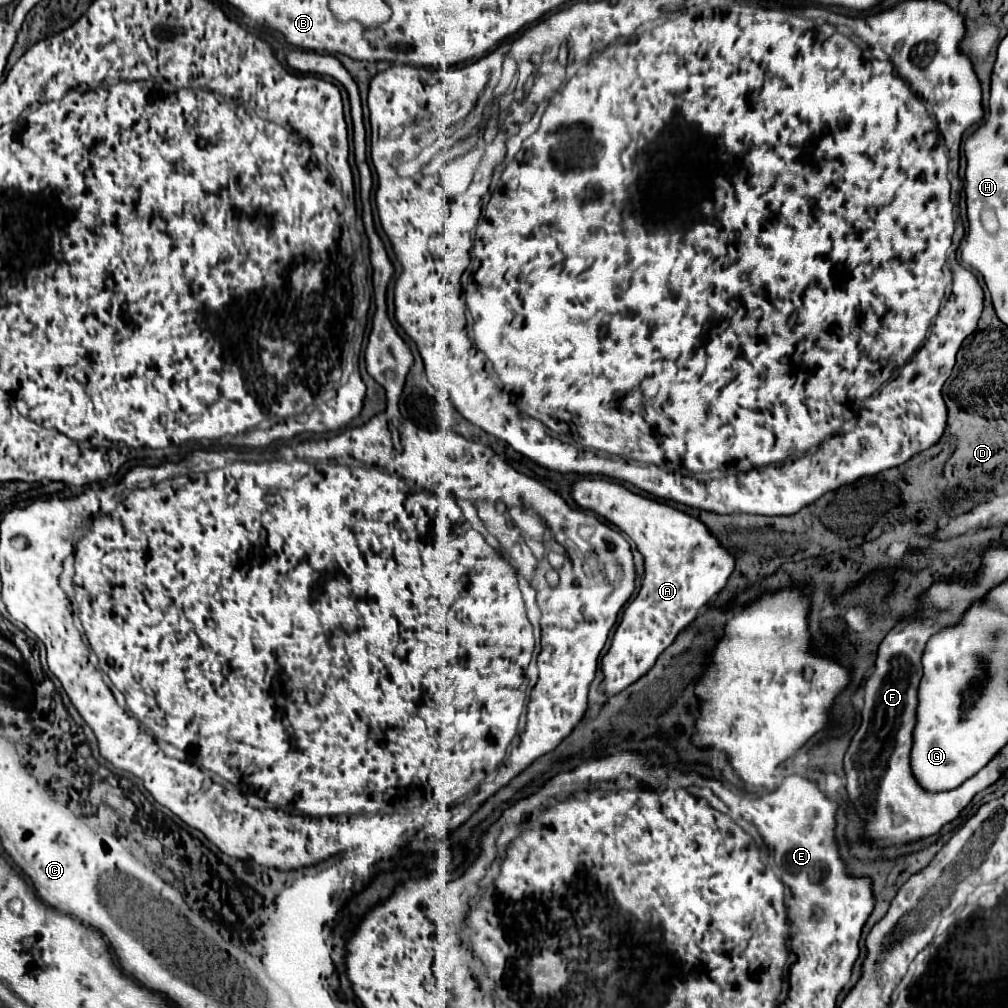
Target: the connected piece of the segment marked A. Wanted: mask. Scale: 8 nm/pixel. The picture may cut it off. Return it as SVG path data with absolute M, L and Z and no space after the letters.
M585 477L571 485L571 495L581 509L593 511L625 531L645 559L641 591L625 609L611 647L601 659L603 691L611 697L643 677L675 637L695 621L699 609L705 607L713 595L723 591L727 585L727 573L723 577L723 569L731 571L735 559L721 547L717 535L713 535L699 519L667 503L637 495L613 481Z

